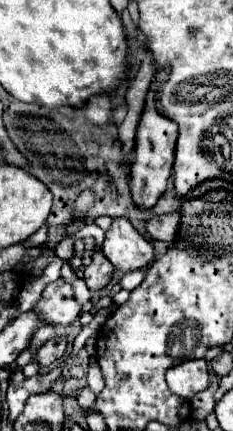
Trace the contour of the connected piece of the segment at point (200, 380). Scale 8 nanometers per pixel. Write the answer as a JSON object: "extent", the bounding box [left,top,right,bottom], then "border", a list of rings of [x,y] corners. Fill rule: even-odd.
{"extent":[166,359,210,399],"border":[[[192,359],[186,363],[180,363],[178,367],[172,367],[166,371],[166,381],[172,393],[192,399],[196,393],[208,389],[210,375],[208,375],[208,363],[204,359]]]}

